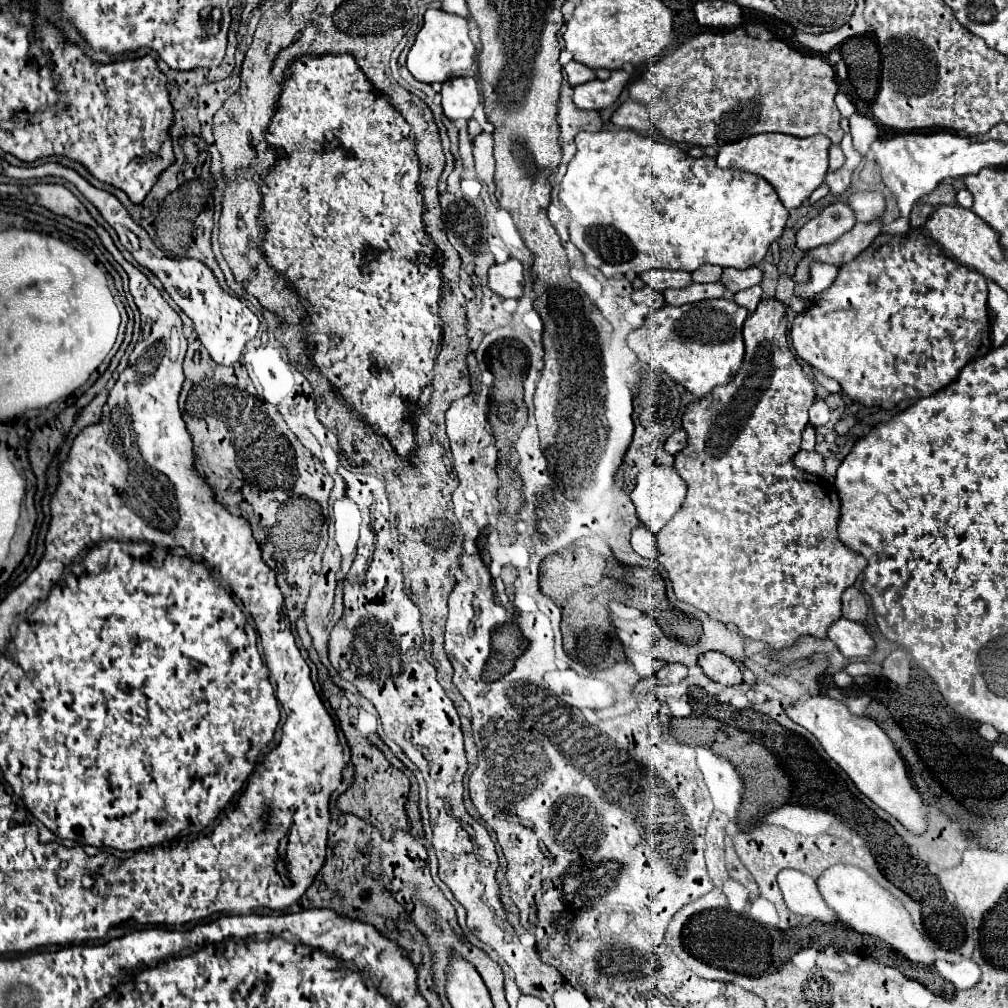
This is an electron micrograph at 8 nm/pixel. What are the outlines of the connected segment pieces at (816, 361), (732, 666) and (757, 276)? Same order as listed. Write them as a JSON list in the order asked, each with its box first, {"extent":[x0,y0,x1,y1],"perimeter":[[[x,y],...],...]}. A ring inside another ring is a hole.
[{"extent":[792,235,992,409],"perimeter":[[[878,235],[866,251],[862,251],[848,265],[840,267],[840,273],[838,273],[836,281],[832,283],[832,287],[822,291],[812,307],[808,307],[804,313],[796,315],[794,325],[792,325],[792,343],[794,343],[794,349],[796,349],[800,359],[804,359],[814,369],[822,371],[826,377],[838,381],[840,387],[842,387],[842,393],[848,395],[852,401],[858,401],[866,407],[894,409],[904,399],[914,399],[916,401],[916,399],[922,399],[922,397],[930,397],[938,389],[952,383],[970,361],[974,361],[978,357],[984,357],[988,351],[992,351],[990,317],[988,317],[988,309],[986,309],[986,295],[988,295],[986,279],[978,271],[966,269],[964,265],[952,261],[940,249],[928,249],[922,243],[912,241],[908,235]]]},{"extent":[698,651,742,685],"perimeter":[[[708,651],[698,657],[698,665],[716,683],[722,683],[722,685],[742,683],[742,673],[740,673],[738,665],[730,657],[726,657],[724,653]]]},{"extent":[720,267,762,293],"perimeter":[[[748,267],[748,269],[724,269],[720,283],[730,291],[738,293],[742,289],[748,289],[752,285],[758,285],[762,281],[762,271],[758,267]]]}]

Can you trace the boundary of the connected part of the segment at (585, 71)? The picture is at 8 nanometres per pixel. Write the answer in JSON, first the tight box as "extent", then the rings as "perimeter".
{"extent":[564,61,596,87],"perimeter":[[[570,61],[570,63],[564,67],[564,71],[566,71],[566,77],[568,77],[568,81],[570,81],[572,87],[596,79],[596,73],[594,73],[592,69],[588,69],[588,67],[584,67],[582,63],[576,63],[576,61]]]}

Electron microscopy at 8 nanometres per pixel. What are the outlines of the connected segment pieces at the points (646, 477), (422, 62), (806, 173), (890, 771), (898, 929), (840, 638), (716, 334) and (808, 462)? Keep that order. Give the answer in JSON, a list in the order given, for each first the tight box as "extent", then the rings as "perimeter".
[{"extent":[632,463,686,535],"perimeter":[[[652,463],[648,469],[644,469],[638,475],[638,485],[632,491],[632,501],[636,505],[638,519],[654,535],[662,531],[662,527],[676,515],[676,511],[680,511],[684,499],[686,499],[686,483],[680,479],[680,475],[676,473],[676,469],[668,467],[668,465],[658,465],[658,463]]]},{"extent":[408,7,476,83],"perimeter":[[[430,7],[424,13],[424,25],[408,53],[408,71],[422,83],[446,83],[456,77],[468,77],[474,75],[474,51],[476,49],[468,37],[468,21],[464,17]]]},{"extent":[716,133,830,209],"perimeter":[[[762,133],[720,147],[716,163],[720,167],[732,167],[738,171],[748,171],[764,177],[776,189],[784,207],[796,209],[812,195],[814,189],[818,189],[824,183],[828,171],[828,149],[830,141],[824,135],[800,139],[782,133]]]},{"extent":[786,693,926,833],"perimeter":[[[828,693],[810,695],[808,699],[790,705],[786,715],[816,737],[826,753],[848,773],[854,785],[878,807],[894,815],[900,823],[906,825],[906,829],[914,833],[922,833],[926,829],[922,799],[906,777],[904,761],[894,749],[890,737],[872,719],[852,715],[844,703],[830,697]]]},{"extent":[816,865,934,963],"perimeter":[[[832,865],[828,867],[818,879],[816,879],[818,891],[826,905],[834,909],[838,921],[846,923],[858,933],[874,935],[894,949],[902,951],[910,961],[914,963],[934,963],[934,951],[926,945],[924,937],[920,931],[914,927],[912,917],[906,913],[904,905],[900,903],[898,897],[894,897],[890,891],[886,891],[882,885],[878,885],[864,869],[854,867],[854,865]]]},{"extent":[828,619,876,659],"perimeter":[[[838,619],[836,623],[830,625],[828,637],[836,643],[836,647],[850,659],[870,659],[876,641],[866,633],[866,629],[850,619]]]},{"extent":[628,299,748,397],"perimeter":[[[712,299],[682,307],[666,305],[648,315],[644,325],[628,335],[630,349],[640,361],[660,367],[694,397],[706,397],[714,387],[726,385],[744,363],[742,325],[748,311],[730,299]]]},{"extent":[792,451,824,475],"perimeter":[[[800,451],[794,455],[792,463],[798,467],[798,469],[804,469],[808,473],[814,473],[814,475],[824,475],[824,463],[822,463],[822,457],[812,451],[812,453],[806,453],[806,451]]]}]

